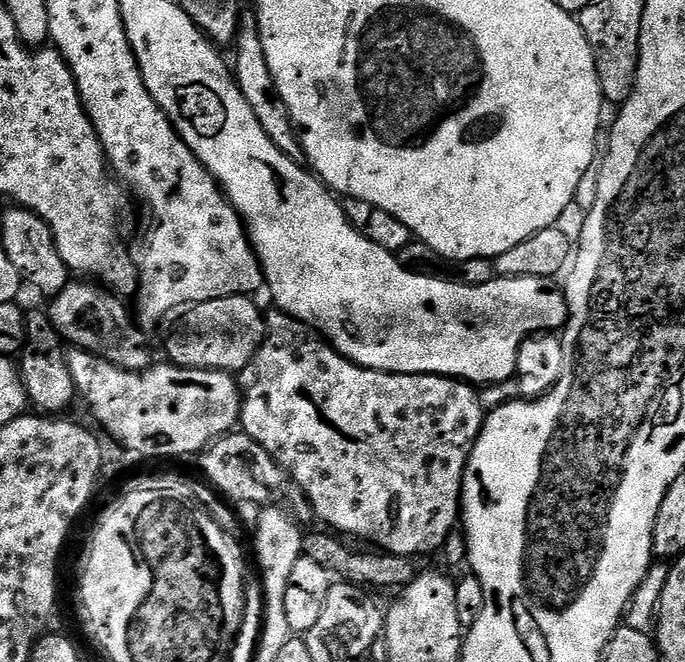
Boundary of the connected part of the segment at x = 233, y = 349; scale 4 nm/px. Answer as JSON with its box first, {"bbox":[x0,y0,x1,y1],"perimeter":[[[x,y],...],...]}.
{"bbox":[167,296,266,374],"perimeter":[[[227,296],[189,307],[183,313],[180,329],[168,340],[167,359],[181,368],[209,368],[239,374],[260,349],[266,331],[266,320],[256,309],[255,299]]]}

